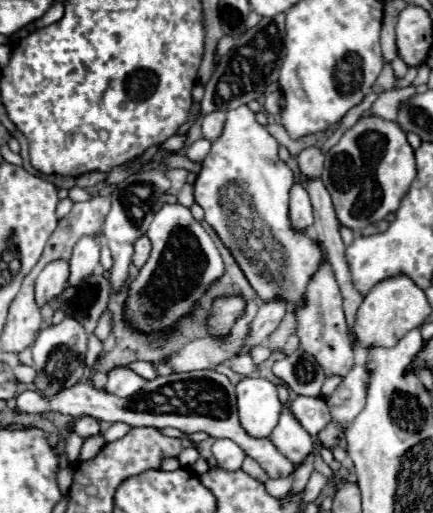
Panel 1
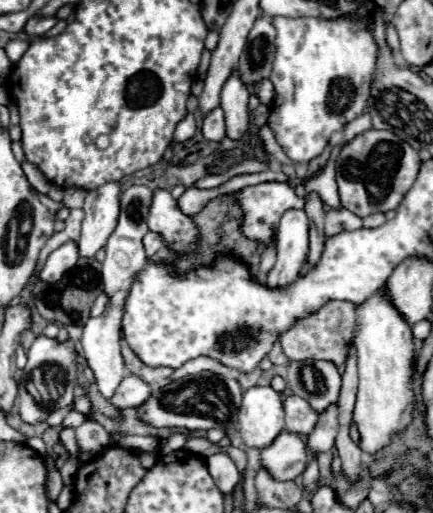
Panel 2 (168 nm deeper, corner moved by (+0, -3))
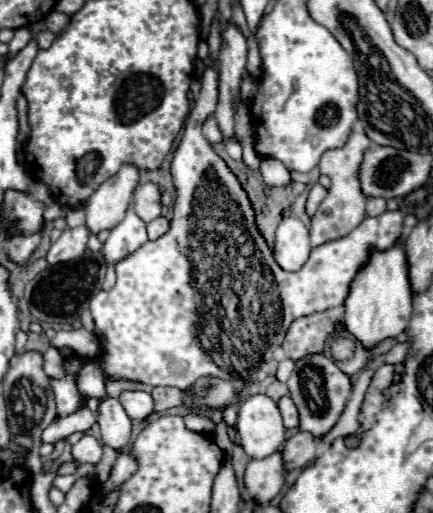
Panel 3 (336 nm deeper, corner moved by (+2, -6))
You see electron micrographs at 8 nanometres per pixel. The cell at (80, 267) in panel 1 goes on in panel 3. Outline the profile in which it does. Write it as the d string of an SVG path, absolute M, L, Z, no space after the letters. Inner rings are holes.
M121 167L113 179L107 179L87 201L85 201L85 215L87 215L87 231L91 235L99 235L101 231L111 231L121 219L131 203L133 189L139 183L137 167Z

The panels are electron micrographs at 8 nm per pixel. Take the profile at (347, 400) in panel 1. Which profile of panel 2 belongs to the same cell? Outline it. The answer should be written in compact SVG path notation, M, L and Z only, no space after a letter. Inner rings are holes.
M331 406L327 412L323 412L311 432L311 436L307 436L307 448L313 454L321 454L321 452L329 452L335 446L335 436L339 432L339 424L337 424L337 406Z

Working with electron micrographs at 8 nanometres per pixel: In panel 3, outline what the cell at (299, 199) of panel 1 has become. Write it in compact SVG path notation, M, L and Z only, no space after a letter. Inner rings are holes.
M287 217L277 227L273 257L283 271L299 271L309 257L309 231L299 217Z

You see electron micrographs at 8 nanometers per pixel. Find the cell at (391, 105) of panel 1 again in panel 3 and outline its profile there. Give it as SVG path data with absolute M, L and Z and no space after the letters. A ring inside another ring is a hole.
M353 131L345 145L325 151L325 155L321 157L319 171L331 179L331 189L329 189L327 197L321 201L317 213L311 217L311 245L313 247L339 239L339 237L345 237L365 219L367 199L361 195L361 189L357 183L357 167L361 163L361 155L363 155L365 147L371 147L371 145L373 145L371 139L363 131Z

